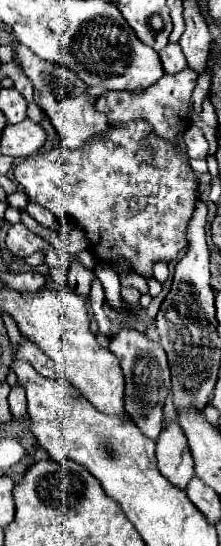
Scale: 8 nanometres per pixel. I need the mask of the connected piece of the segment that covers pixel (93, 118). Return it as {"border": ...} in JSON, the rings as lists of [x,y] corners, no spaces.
{"border":[[[26,45],[16,47],[16,57],[22,67],[22,71],[28,75],[28,79],[34,85],[34,101],[44,111],[44,115],[52,121],[60,137],[66,141],[68,147],[84,147],[92,135],[98,135],[106,131],[106,115],[94,109],[96,97],[88,95],[88,85],[74,75],[68,67],[58,67],[58,63],[46,63],[44,59],[38,59]]]}

